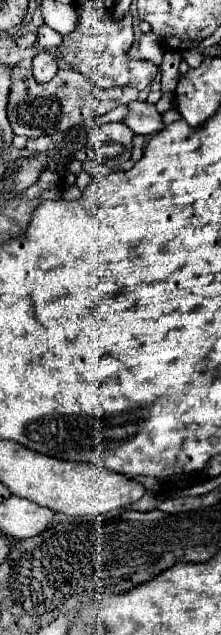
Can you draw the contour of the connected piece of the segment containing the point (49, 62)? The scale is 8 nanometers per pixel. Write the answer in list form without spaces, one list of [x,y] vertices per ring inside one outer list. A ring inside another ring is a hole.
[[[41,51],[35,55],[31,71],[33,71],[33,77],[37,79],[37,83],[47,83],[57,73],[57,59],[51,53]]]

